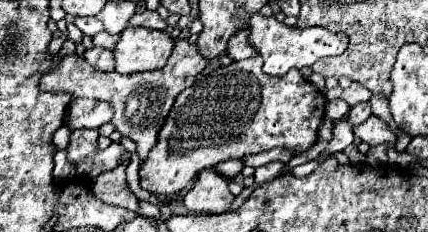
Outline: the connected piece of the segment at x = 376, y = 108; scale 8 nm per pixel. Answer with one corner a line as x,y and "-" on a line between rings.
372,96
370,98
370,106
372,106
372,114
376,114
380,120
384,120
386,124
392,122
392,114
388,108
388,100
380,98
380,96

